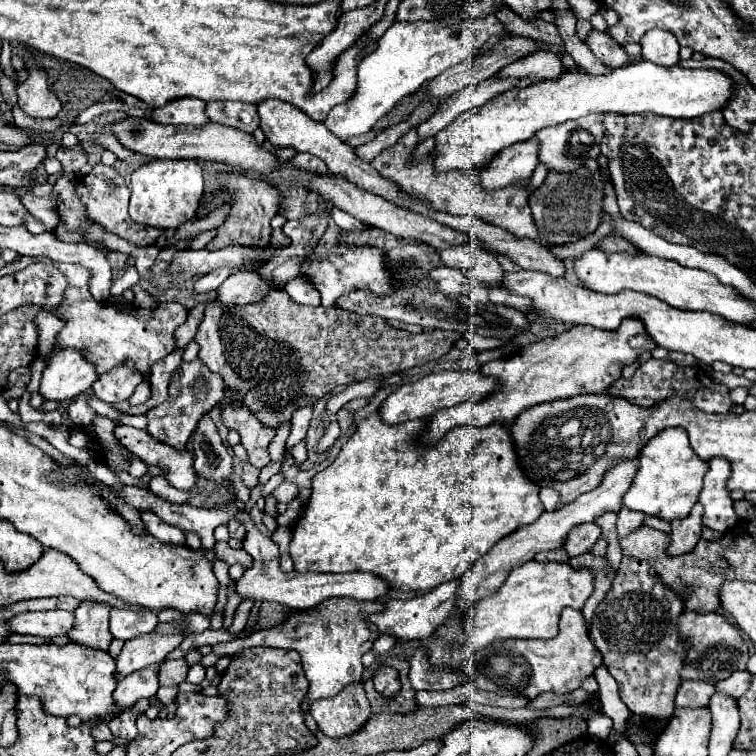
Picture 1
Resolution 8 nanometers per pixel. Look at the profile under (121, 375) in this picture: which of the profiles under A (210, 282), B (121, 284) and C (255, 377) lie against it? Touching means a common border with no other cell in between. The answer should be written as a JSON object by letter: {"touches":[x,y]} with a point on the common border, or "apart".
{"A":"apart","B":"apart","C":"apart"}

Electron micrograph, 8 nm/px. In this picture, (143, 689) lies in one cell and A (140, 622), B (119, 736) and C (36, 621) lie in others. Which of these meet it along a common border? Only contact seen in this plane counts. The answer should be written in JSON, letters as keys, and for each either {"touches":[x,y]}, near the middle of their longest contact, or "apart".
{"A":"apart","B":{"touches":[132,705]},"C":"apart"}

